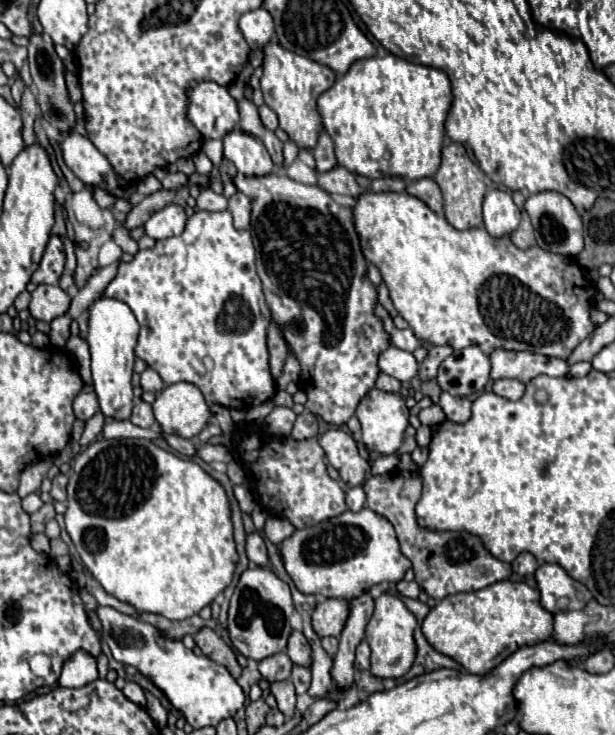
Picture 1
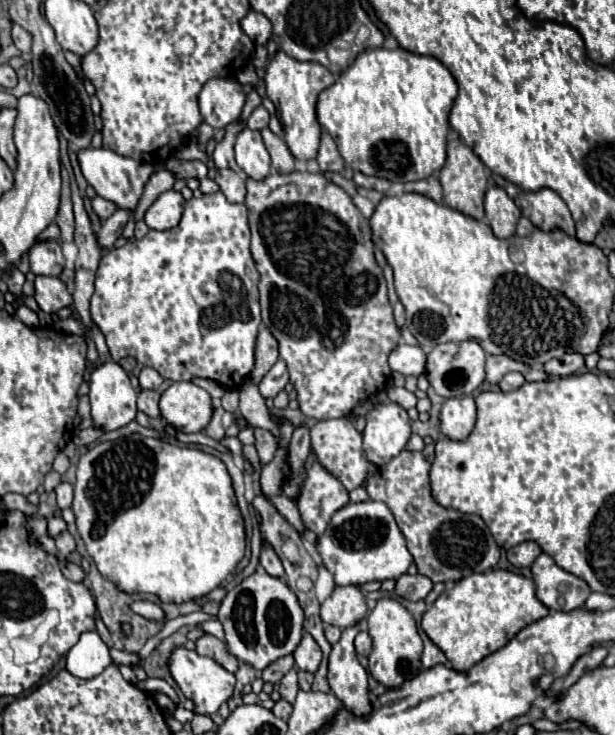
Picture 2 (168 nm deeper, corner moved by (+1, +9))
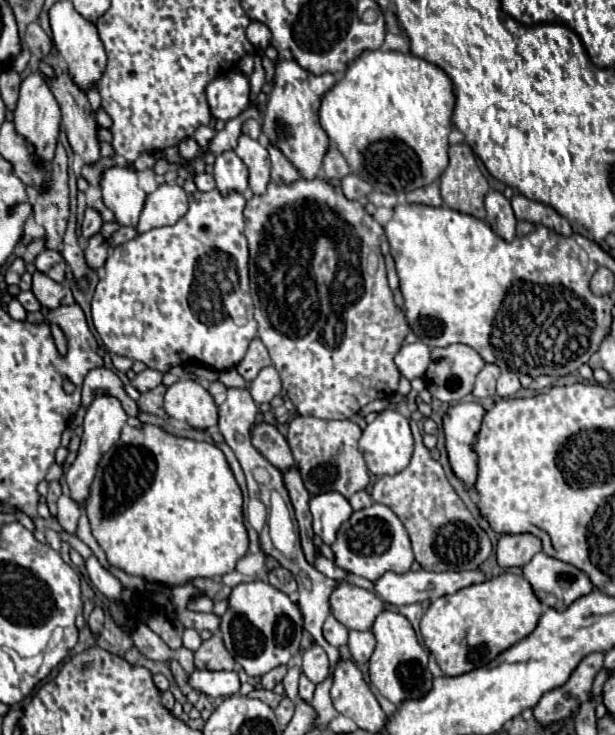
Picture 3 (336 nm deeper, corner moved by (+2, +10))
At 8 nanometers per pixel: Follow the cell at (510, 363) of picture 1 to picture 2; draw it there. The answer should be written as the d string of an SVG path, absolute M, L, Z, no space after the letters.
M501 354L501 356L487 356L487 366L485 366L485 374L487 376L485 376L485 380L489 384L499 384L505 374L515 372L515 370L523 372L525 366L519 364L519 362L515 362L513 358L509 358L505 354Z

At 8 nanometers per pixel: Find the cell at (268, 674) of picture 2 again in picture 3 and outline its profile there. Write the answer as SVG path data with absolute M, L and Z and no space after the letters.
M286 665L274 667L272 671L268 671L268 673L262 677L262 687L264 687L264 689L268 689L268 691L272 691L272 689L274 689L274 685L276 685L276 683L280 683L280 681L284 679L286 671L288 671L288 667L286 667Z

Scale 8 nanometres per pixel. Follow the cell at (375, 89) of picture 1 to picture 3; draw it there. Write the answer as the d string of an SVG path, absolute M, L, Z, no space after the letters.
M364 51L356 61L352 61L346 69L344 79L340 79L330 91L324 93L322 97L322 105L318 111L320 117L320 125L326 131L328 139L338 147L338 151L342 153L342 157L348 161L352 173L356 173L358 177L362 177L364 181L368 181L374 189L382 191L382 193L404 193L422 185L430 185L432 181L436 181L442 171L448 167L448 135L450 135L450 127L452 127L452 111L456 105L456 95L454 95L454 87L452 87L452 79L446 75L446 71L442 71L438 65L414 57L412 53L402 53L402 51Z

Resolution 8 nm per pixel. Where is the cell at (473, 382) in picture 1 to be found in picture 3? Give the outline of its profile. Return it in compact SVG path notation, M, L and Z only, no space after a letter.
M460 343L432 349L430 359L430 367L424 375L426 389L444 403L454 403L470 395L478 371L486 365L472 347Z

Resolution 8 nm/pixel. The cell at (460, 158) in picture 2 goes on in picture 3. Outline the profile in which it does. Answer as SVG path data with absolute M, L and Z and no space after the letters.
M466 143L450 145L450 165L440 177L442 199L450 209L472 215L476 219L486 217L484 197L488 193L488 181L480 173L476 157Z

